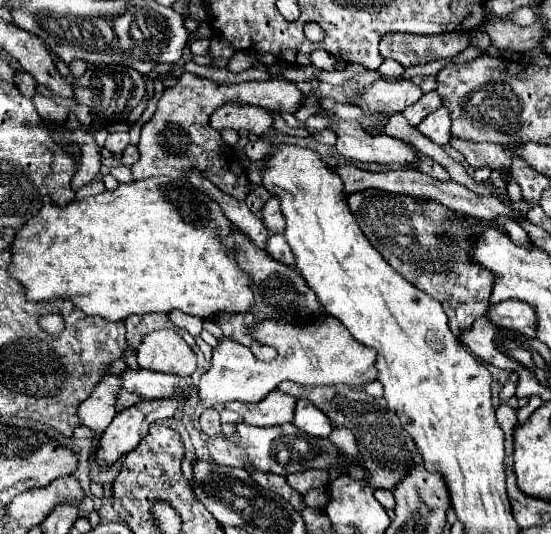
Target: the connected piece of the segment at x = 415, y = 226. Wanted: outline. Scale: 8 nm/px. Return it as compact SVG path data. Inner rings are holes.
M364 189L346 197L348 207L372 243L372 247L412 285L438 299L448 315L448 327L454 335L460 329L470 329L476 317L488 311L490 293L494 287L494 273L470 261L468 243L470 229L464 223L466 215L446 209L436 201L418 201L408 195L398 195L380 189ZM444 221L452 221L448 227Z

